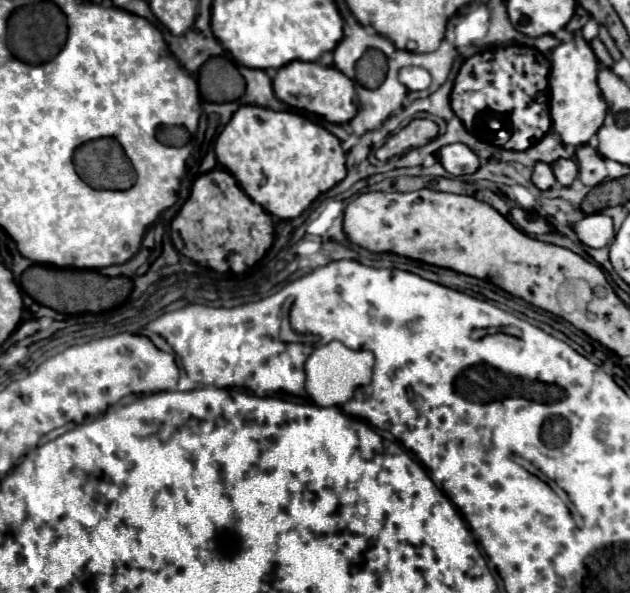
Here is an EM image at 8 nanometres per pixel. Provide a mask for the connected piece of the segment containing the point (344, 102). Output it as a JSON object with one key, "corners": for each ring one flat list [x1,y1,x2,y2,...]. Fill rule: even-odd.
{"corners":[[290,62,282,66,274,78,274,94,288,106,322,116,328,122,350,122,358,112,358,98,354,82,334,66,320,66,318,62]]}

